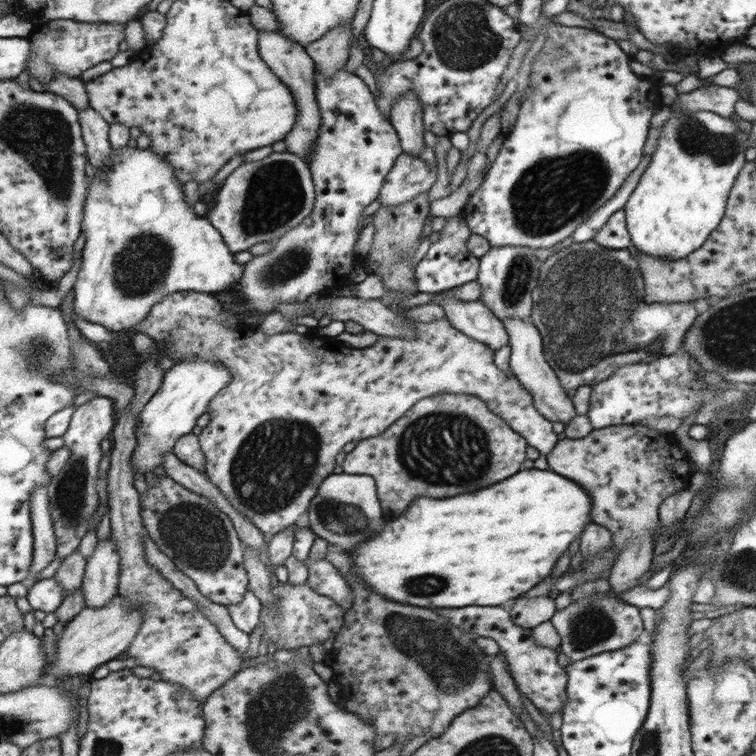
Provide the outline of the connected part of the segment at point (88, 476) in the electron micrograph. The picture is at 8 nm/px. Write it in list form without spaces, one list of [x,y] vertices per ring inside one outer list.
[[[90,401],[76,407],[71,418],[70,428],[63,434],[64,444],[70,448],[70,458],[56,476],[51,477],[47,484],[48,497],[50,497],[50,512],[54,521],[54,533],[57,544],[62,544],[56,552],[60,559],[72,555],[72,550],[78,548],[80,538],[86,530],[88,518],[96,510],[98,494],[96,494],[96,472],[100,466],[102,456],[102,440],[112,432],[114,426],[114,408],[90,408]]]

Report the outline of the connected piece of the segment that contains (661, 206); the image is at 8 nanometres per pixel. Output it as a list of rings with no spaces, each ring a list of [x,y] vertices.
[[[675,102],[672,106],[672,114],[670,114],[670,118],[664,123],[664,127],[662,133],[660,134],[660,138],[658,140],[658,147],[652,154],[652,158],[643,172],[640,180],[634,188],[633,192],[630,195],[630,199],[627,204],[624,206],[625,210],[625,221],[627,226],[628,234],[631,238],[631,243],[637,248],[639,252],[642,254],[646,254],[646,256],[652,256],[654,258],[662,258],[662,260],[680,260],[680,258],[684,258],[684,256],[688,256],[694,250],[698,250],[704,242],[708,240],[708,237],[712,232],[716,230],[716,227],[720,224],[722,217],[725,214],[727,208],[728,194],[730,194],[730,190],[732,190],[732,186],[734,186],[734,182],[736,180],[736,176],[740,174],[740,170],[742,170],[742,166],[747,161],[745,159],[745,150],[748,147],[748,128],[746,126],[739,125],[735,118],[724,118],[724,116],[720,116],[711,111],[694,111],[692,113],[684,113],[680,111],[676,106]]]

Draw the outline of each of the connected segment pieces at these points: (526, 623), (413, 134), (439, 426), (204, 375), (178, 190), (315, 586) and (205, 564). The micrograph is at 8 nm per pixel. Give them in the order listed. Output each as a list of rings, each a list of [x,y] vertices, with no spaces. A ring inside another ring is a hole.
[[[540,596],[540,598],[518,598],[512,606],[506,606],[512,621],[521,628],[533,630],[536,626],[547,622],[557,612],[554,599]]]
[[[415,93],[396,98],[391,113],[391,126],[396,130],[403,153],[419,157],[425,148],[423,113]]]
[[[440,393],[420,399],[402,418],[382,434],[362,440],[350,453],[343,453],[343,472],[367,474],[375,480],[384,518],[400,516],[416,496],[450,498],[474,492],[520,472],[526,460],[526,439],[510,428],[502,417],[492,413],[488,405],[474,395]]]
[[[192,358],[174,364],[172,368],[164,372],[162,388],[154,397],[144,405],[139,414],[140,423],[135,428],[135,435],[138,439],[138,448],[135,449],[132,458],[136,472],[146,474],[154,472],[156,466],[164,462],[164,456],[172,453],[176,441],[192,432],[196,426],[196,420],[200,414],[206,412],[206,406],[211,404],[218,394],[227,388],[232,382],[232,370],[224,366],[224,362],[204,360],[204,358]]]
[[[126,146],[121,150],[113,150],[108,158],[108,165],[104,169],[95,171],[92,170],[92,182],[88,186],[88,196],[86,196],[86,203],[84,206],[84,219],[82,220],[82,232],[86,236],[86,241],[82,249],[82,264],[77,275],[77,280],[72,288],[74,293],[74,312],[88,322],[101,324],[111,331],[119,331],[123,328],[130,330],[140,324],[140,321],[146,320],[151,312],[152,306],[163,300],[164,297],[184,292],[221,292],[224,288],[234,286],[243,278],[246,266],[238,264],[234,260],[234,254],[227,245],[219,230],[208,221],[204,216],[199,217],[195,214],[193,206],[188,205],[184,199],[184,192],[182,192],[182,181],[177,177],[175,168],[168,163],[166,159],[160,158],[156,152],[152,152],[147,148],[146,150],[132,149]]]
[[[308,558],[304,561],[309,570],[307,586],[318,594],[332,597],[339,605],[347,607],[352,602],[350,586],[328,560]]]
[[[158,476],[157,481],[157,485],[148,485],[146,493],[140,494],[150,539],[174,562],[176,569],[195,583],[204,597],[225,607],[242,602],[249,590],[249,579],[244,570],[246,562],[242,562],[241,538],[230,517],[210,499],[188,490],[173,478]]]

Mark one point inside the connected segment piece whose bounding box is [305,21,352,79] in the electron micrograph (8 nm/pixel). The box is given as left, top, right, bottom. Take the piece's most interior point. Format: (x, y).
(330, 53)

